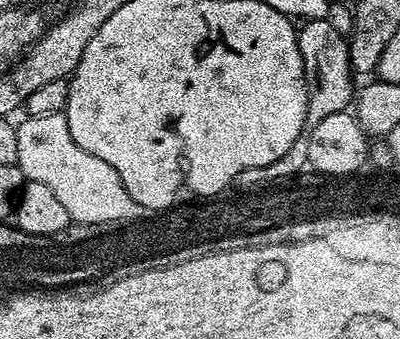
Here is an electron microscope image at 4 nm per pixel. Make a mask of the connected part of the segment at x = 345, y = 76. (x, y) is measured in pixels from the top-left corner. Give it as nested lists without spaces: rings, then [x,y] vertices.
[[[330,19],[308,20],[302,25],[304,28],[300,27],[297,32],[307,79],[307,118],[311,122],[329,118],[329,114],[348,111],[353,100],[351,55],[347,49],[349,40],[331,23]]]

